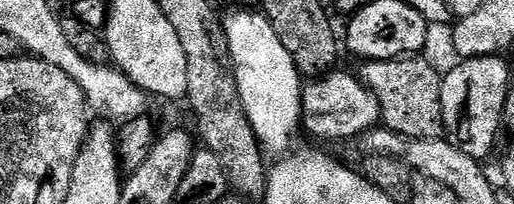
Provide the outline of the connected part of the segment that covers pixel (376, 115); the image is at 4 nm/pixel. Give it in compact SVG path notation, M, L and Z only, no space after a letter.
M331 71L321 78L314 78L302 90L302 119L305 131L310 131L318 140L350 140L353 136L365 137L379 127L382 111L380 102L376 102L376 94L362 83L357 75L349 76L346 72Z

